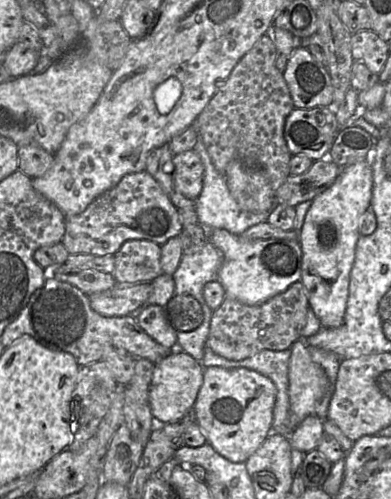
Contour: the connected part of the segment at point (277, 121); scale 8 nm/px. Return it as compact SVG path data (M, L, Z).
M270 30L240 59L194 124L221 174L231 161L240 160L264 170L275 192L290 176L292 154L284 138L284 126L295 109L284 75L276 66L277 56Z

